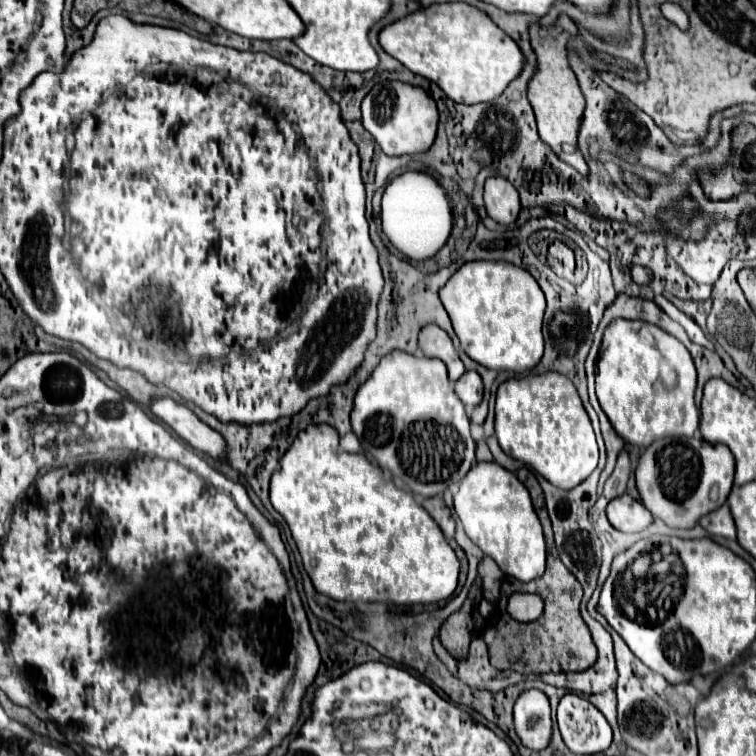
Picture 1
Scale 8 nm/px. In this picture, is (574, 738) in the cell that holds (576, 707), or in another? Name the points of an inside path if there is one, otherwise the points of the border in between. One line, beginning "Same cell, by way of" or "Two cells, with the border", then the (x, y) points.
Same cell, by way of (585, 726)

